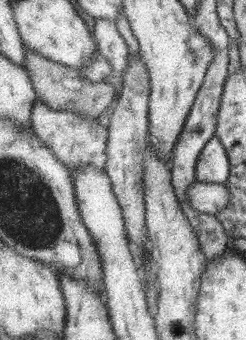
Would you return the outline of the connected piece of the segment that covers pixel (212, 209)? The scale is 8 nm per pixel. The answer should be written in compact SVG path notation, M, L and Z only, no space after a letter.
M196 180L188 188L187 200L192 209L214 217L228 205L230 192L226 184L207 184Z

